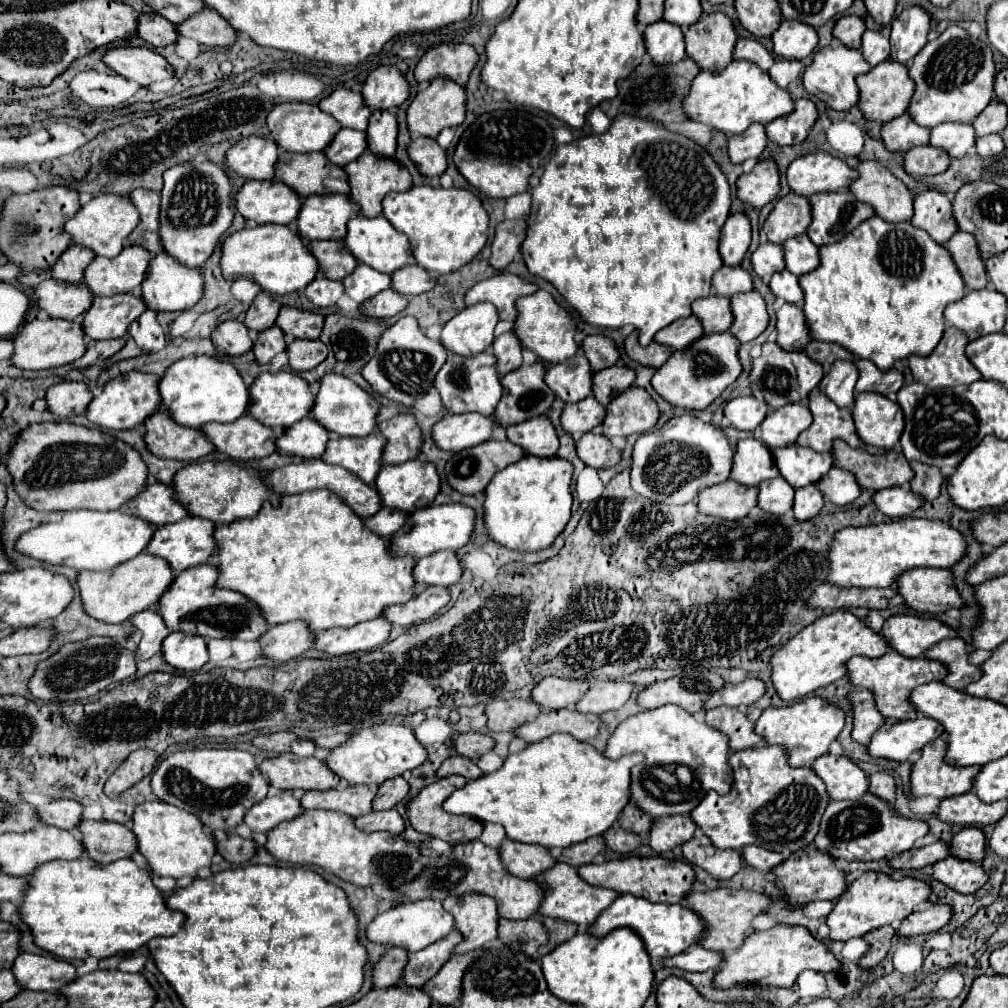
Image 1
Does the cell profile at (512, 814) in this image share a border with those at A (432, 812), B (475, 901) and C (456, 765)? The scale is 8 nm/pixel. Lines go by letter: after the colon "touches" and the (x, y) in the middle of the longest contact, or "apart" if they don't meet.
A: touches (457, 814)
B: apart
C: touches (475, 778)

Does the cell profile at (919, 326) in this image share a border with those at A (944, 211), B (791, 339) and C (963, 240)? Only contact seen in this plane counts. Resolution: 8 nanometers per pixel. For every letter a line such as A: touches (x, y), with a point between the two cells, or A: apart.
A: touches (928, 232)
B: touches (807, 322)
C: touches (956, 266)

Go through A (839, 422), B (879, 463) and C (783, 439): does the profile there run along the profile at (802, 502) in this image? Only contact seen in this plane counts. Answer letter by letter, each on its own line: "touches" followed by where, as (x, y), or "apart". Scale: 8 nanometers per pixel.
A: apart
B: apart
C: apart

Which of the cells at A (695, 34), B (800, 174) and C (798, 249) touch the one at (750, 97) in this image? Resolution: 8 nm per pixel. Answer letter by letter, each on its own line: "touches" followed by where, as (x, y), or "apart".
A: touches (719, 70)
B: apart
C: apart

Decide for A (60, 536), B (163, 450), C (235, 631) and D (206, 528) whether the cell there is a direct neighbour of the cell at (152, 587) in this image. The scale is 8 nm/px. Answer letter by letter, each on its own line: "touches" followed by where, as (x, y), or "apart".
A: touches (115, 566)
B: apart
C: touches (166, 589)
D: touches (163, 559)

